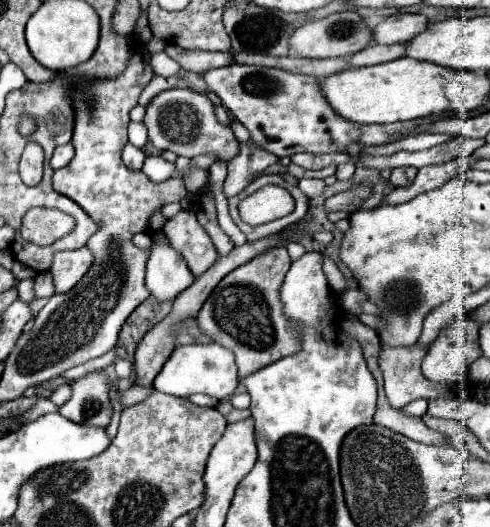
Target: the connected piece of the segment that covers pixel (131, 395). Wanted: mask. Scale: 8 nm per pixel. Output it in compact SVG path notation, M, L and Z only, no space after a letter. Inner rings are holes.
M132 386L124 392L120 392L120 404L122 406L132 406L136 402L142 402L148 396L148 392L152 392L152 390L154 388L136 388L136 386Z

